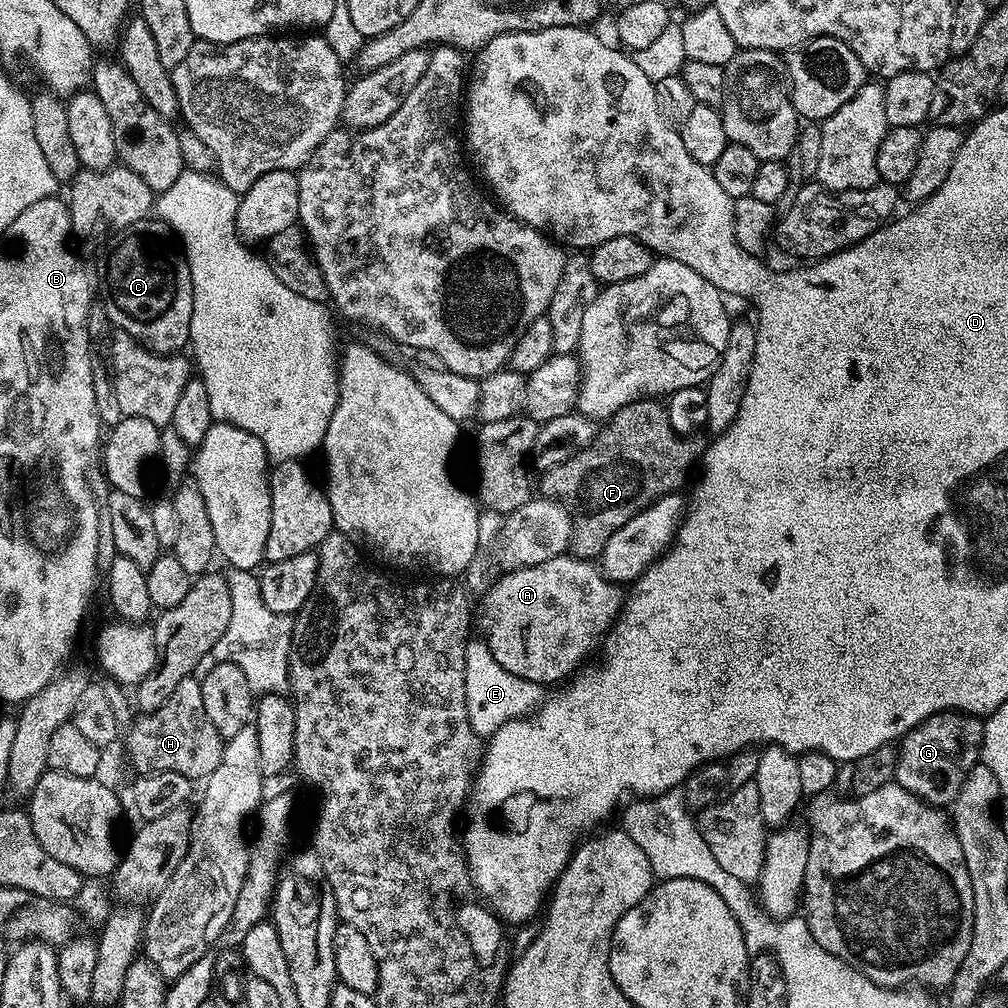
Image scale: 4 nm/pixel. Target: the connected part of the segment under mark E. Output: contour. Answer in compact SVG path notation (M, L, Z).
M477 638L468 650L468 669L465 674L466 696L471 708L473 727L477 736L487 738L495 734L502 725L522 716L535 713L545 699L545 689L526 678L510 674L498 664L494 654L490 654L487 643Z

